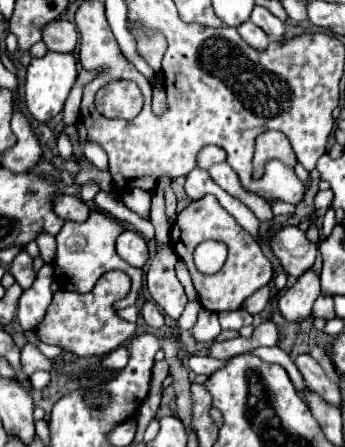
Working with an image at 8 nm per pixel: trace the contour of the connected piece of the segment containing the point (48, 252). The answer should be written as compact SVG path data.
M41 234L41 236L37 238L37 246L39 246L39 250L41 250L43 262L45 262L45 264L53 264L53 260L55 260L55 248L57 248L55 236Z

